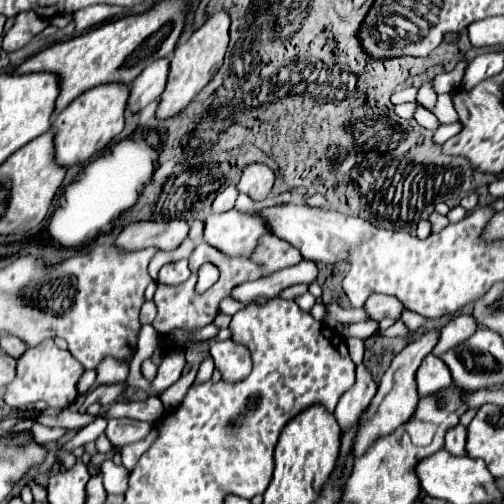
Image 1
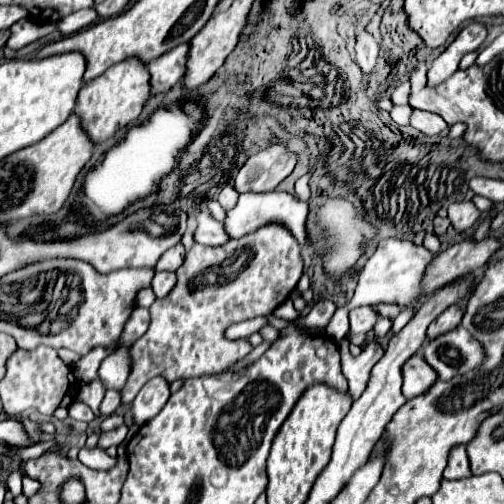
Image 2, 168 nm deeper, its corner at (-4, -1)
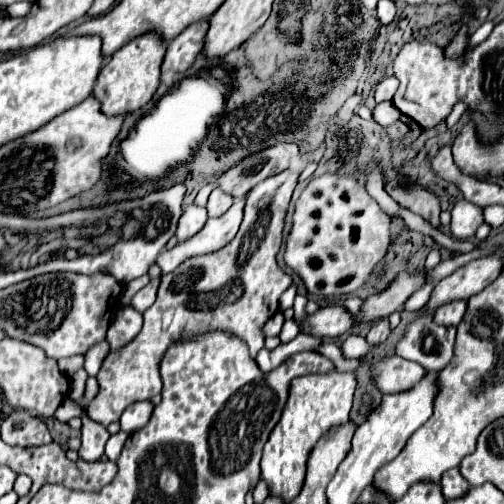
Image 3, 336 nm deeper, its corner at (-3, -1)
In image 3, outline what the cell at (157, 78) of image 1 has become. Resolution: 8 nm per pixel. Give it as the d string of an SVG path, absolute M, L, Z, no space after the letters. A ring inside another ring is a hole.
M200 20L192 26L188 26L182 34L178 34L174 40L170 40L166 46L162 70L164 72L166 70L186 72L204 46L204 30L208 30L208 20Z

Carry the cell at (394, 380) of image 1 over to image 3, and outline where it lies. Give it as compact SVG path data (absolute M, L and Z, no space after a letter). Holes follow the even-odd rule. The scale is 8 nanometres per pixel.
M464 300L450 302L450 304L444 304L440 310L436 310L434 322L444 324L444 326L458 326L464 312L466 312L466 302Z

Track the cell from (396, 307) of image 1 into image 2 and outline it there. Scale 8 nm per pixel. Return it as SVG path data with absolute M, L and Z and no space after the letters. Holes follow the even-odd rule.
M373 306L353 308L349 312L349 330L355 332L355 334L365 334L365 332L369 332L375 326L377 320L379 320L379 316L377 316Z

